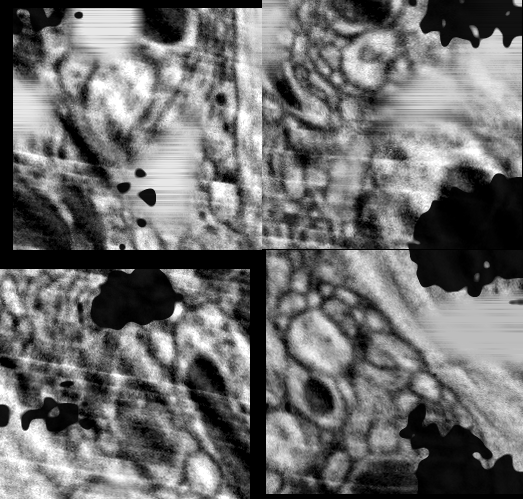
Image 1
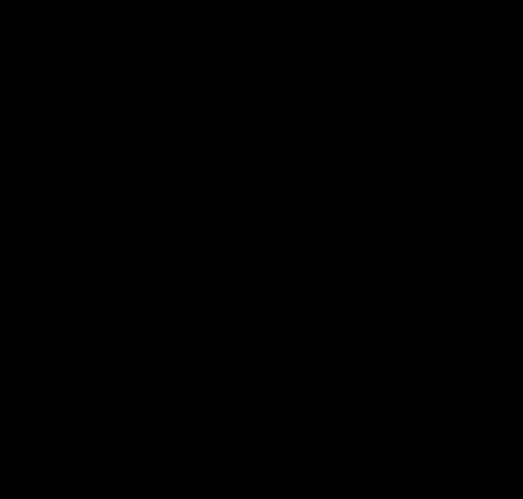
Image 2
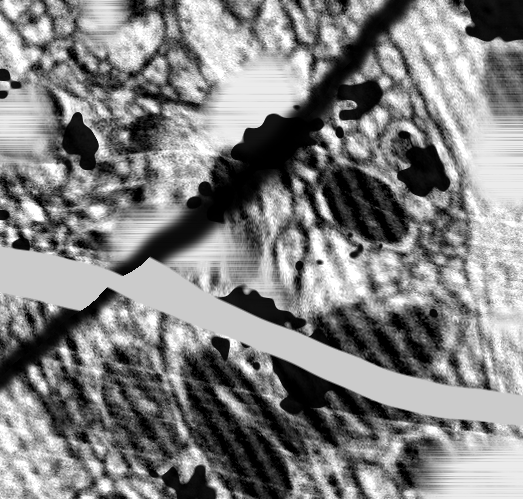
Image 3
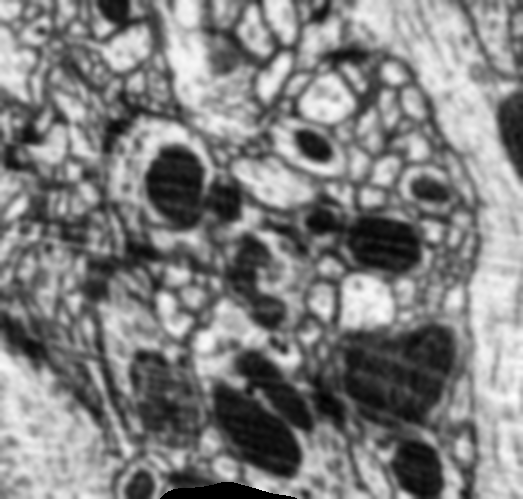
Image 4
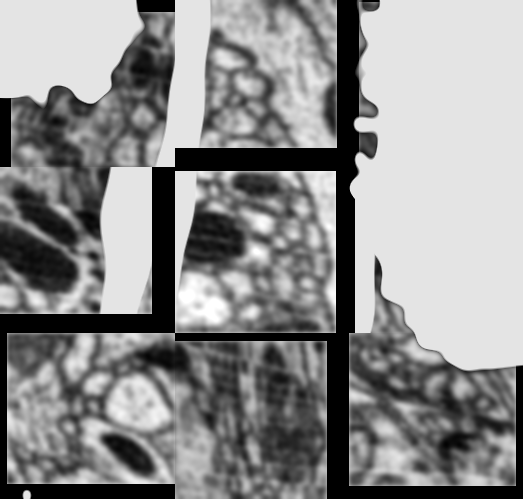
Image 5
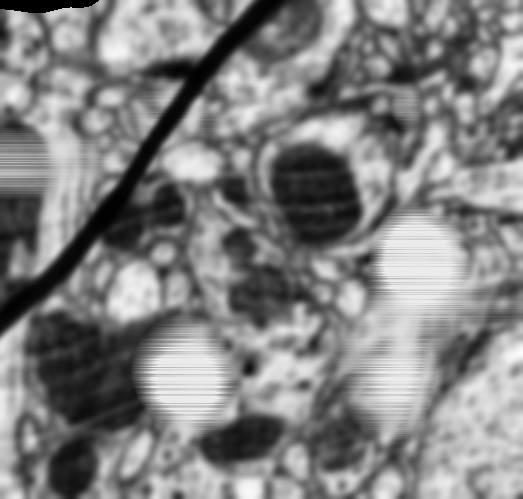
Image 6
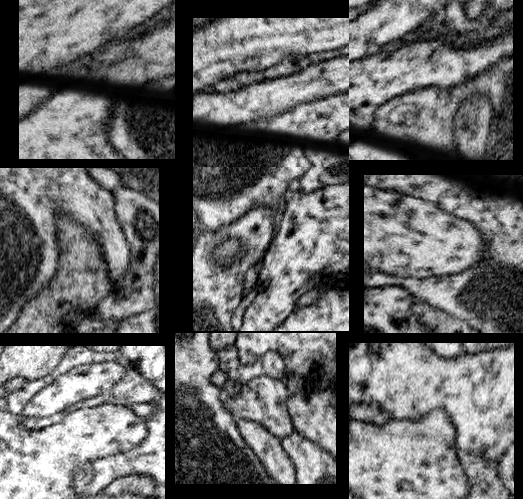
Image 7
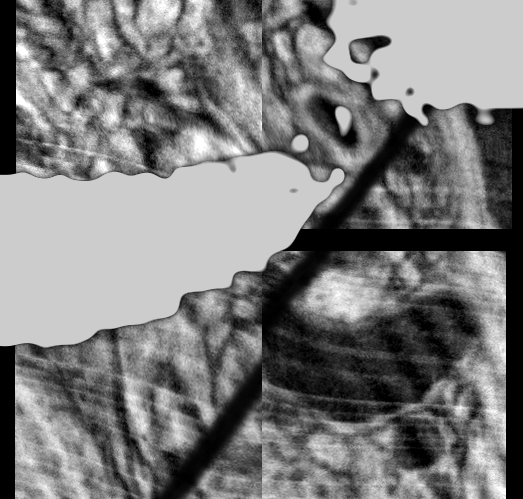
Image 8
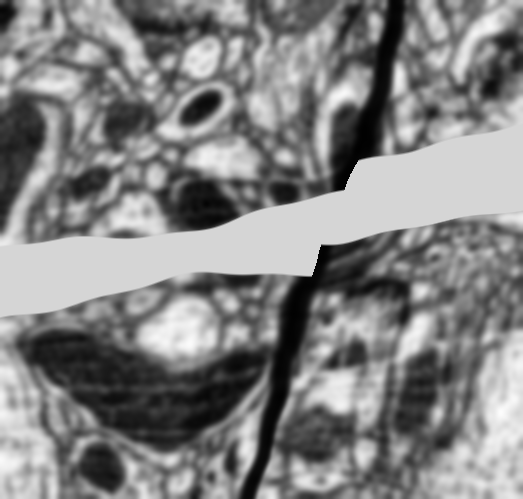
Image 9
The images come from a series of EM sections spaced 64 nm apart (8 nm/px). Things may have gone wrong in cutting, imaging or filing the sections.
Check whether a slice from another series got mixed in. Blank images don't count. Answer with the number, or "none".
7

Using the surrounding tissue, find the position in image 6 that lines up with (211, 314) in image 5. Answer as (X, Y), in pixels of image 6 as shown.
(124, 313)

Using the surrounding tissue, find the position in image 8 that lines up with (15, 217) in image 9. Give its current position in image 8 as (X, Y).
(477, 193)

